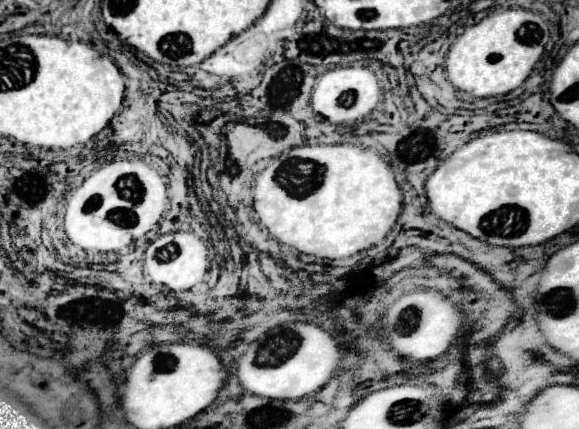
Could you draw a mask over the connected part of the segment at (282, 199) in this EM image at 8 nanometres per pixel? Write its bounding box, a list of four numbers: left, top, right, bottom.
[253,144,403,260]

